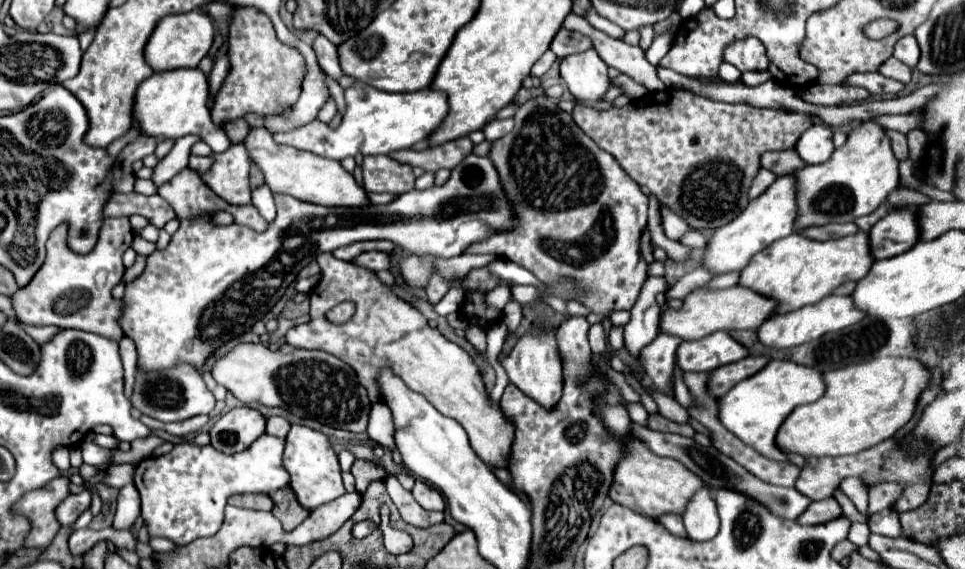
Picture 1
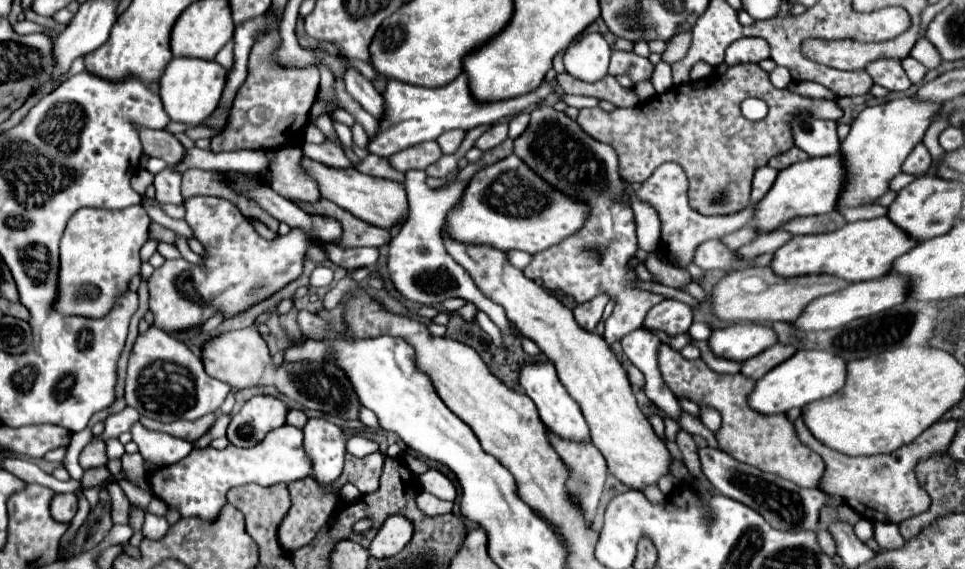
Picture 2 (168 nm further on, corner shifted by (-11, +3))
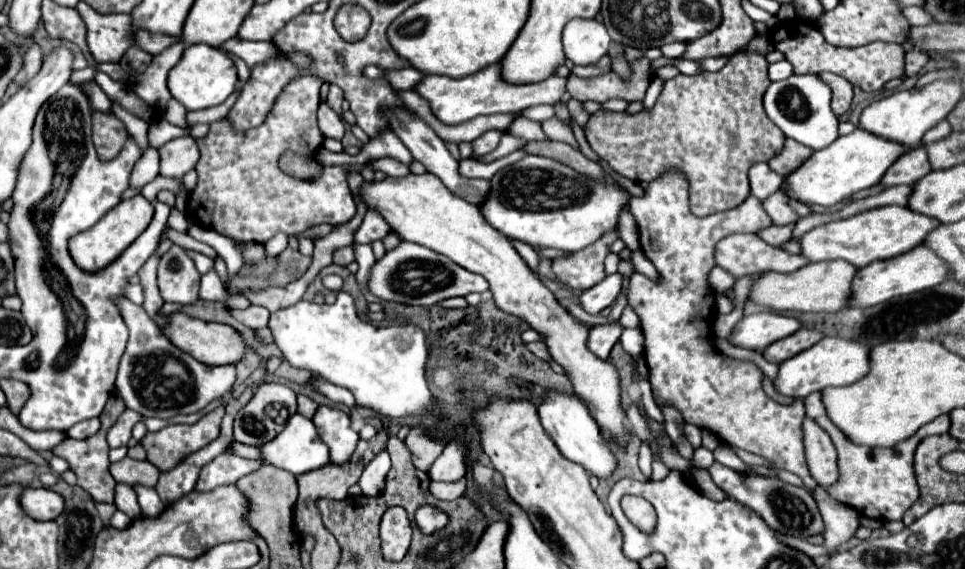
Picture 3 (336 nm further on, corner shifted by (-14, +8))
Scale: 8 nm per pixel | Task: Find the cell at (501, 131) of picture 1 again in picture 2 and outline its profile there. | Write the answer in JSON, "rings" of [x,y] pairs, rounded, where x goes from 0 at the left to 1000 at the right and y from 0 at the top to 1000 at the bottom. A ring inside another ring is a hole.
{"rings":[[[538,197],[538,200],[534,200],[532,207],[530,207],[530,214],[527,214],[527,243],[536,243],[540,232],[543,232],[546,225],[549,211],[549,202],[546,197]]]}

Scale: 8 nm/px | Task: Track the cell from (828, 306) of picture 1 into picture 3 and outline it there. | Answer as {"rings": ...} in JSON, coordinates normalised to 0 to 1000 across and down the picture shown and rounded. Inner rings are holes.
{"rings":[[[953,427],[951,434],[943,438],[937,448],[931,448],[931,452],[924,452],[924,455],[918,455],[918,459],[906,459],[906,462],[893,469],[889,476],[889,483],[885,487],[885,497],[883,497],[881,536],[883,540],[904,540],[904,536],[916,533],[924,522],[951,515],[951,511],[970,504],[980,487],[982,487],[980,462],[966,438],[960,438],[960,431]]]}

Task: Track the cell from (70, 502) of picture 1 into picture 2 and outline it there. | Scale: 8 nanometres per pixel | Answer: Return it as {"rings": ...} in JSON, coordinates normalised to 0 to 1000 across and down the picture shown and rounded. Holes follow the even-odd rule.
{"rings":[[[57,868],[55,882],[53,882],[53,907],[59,917],[72,921],[76,914],[76,907],[80,903],[80,889],[82,889],[80,868]]]}

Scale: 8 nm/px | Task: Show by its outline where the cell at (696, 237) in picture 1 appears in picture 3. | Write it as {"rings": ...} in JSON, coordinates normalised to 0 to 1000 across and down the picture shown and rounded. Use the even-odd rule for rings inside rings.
{"rings":[[[800,395],[800,399],[796,399],[796,402],[790,402],[785,413],[788,413],[794,427],[798,427],[798,431],[802,431],[802,434],[808,434],[810,427],[815,427],[815,424],[821,420],[821,402],[823,402],[823,395],[812,395],[812,399]]]}

